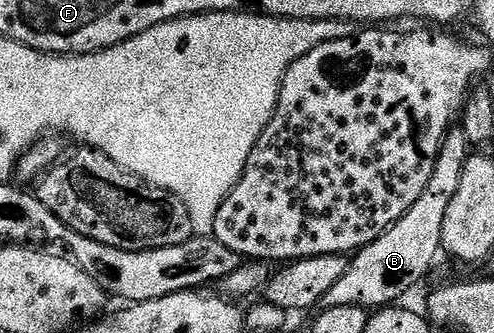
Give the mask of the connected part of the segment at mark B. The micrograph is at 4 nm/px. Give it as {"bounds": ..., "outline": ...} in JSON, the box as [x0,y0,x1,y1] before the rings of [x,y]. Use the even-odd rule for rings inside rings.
{"bounds":[320,129,471,309],"outline":[[[460,129],[450,130],[445,138],[445,146],[442,147],[439,157],[435,161],[435,173],[431,173],[431,181],[427,181],[427,189],[403,217],[383,237],[375,237],[371,245],[367,245],[350,260],[347,273],[334,287],[321,298],[320,306],[324,309],[339,309],[343,305],[352,307],[364,307],[366,309],[380,309],[391,307],[402,302],[404,295],[408,291],[413,291],[429,275],[429,270],[433,267],[433,262],[437,259],[437,254],[442,254],[443,248],[441,238],[443,237],[443,217],[447,217],[447,205],[451,205],[451,197],[459,189],[459,181],[463,178],[463,165],[469,160],[471,148],[467,137]]]}

